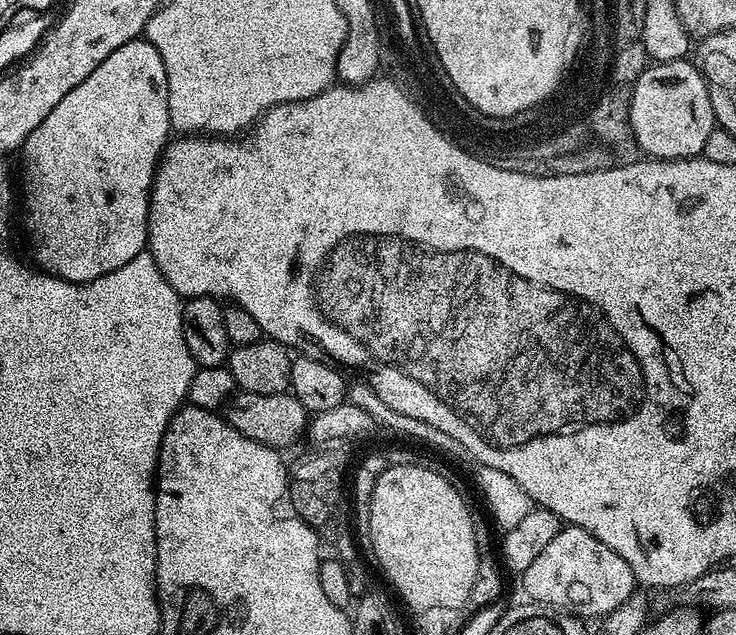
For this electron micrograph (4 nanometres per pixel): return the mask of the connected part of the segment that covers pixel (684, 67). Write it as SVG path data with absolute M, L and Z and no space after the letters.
M685 58L665 64L653 63L632 85L632 119L649 157L670 160L699 157L706 146L706 138L710 138L718 126L708 83L699 67L690 61Z

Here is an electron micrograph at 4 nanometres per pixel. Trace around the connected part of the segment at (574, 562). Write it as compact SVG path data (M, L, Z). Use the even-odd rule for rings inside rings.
M571 526L561 527L560 533L550 538L546 550L526 566L522 580L529 601L571 612L577 618L606 617L638 588L636 575L622 557L614 554L610 546L598 542L596 536Z

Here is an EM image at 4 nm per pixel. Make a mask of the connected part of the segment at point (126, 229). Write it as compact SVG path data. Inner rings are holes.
M147 38L118 46L24 140L24 224L32 239L32 256L43 271L75 284L85 284L118 266L148 246L148 211L156 165L173 131L168 109L168 83L162 54Z

